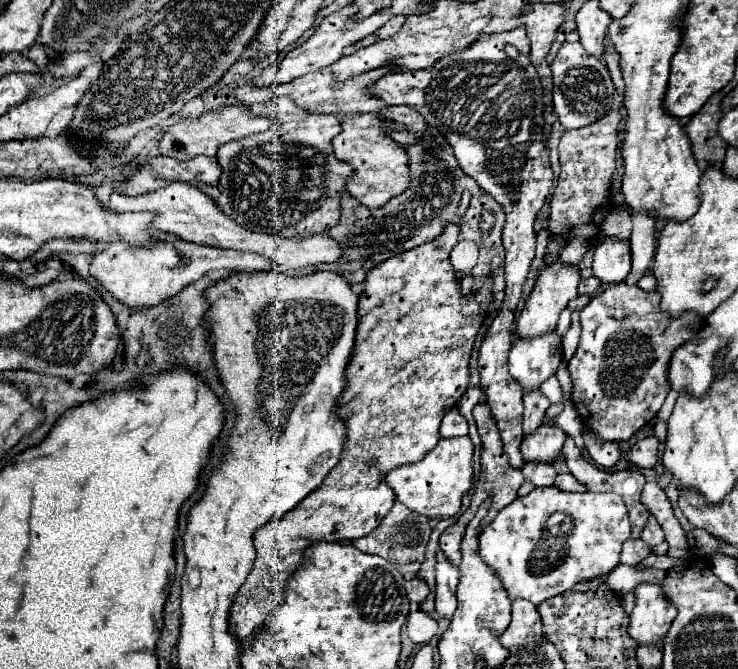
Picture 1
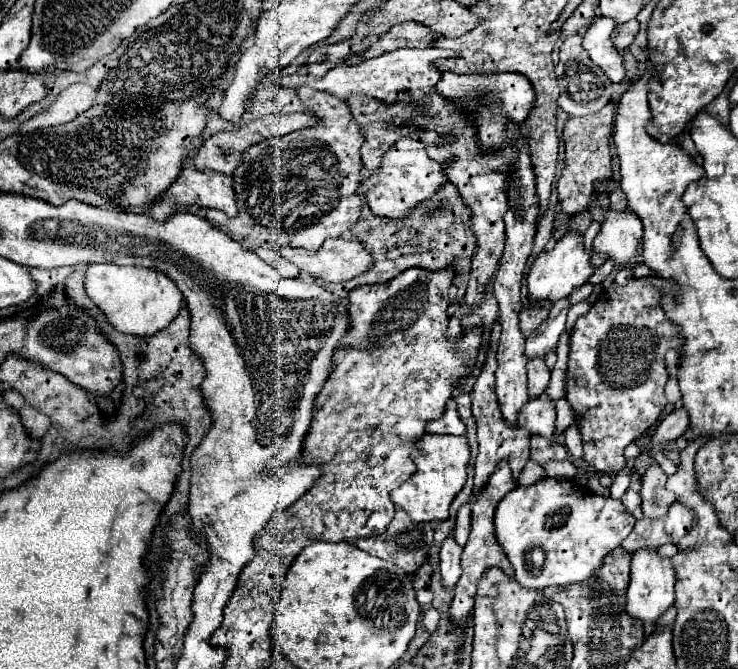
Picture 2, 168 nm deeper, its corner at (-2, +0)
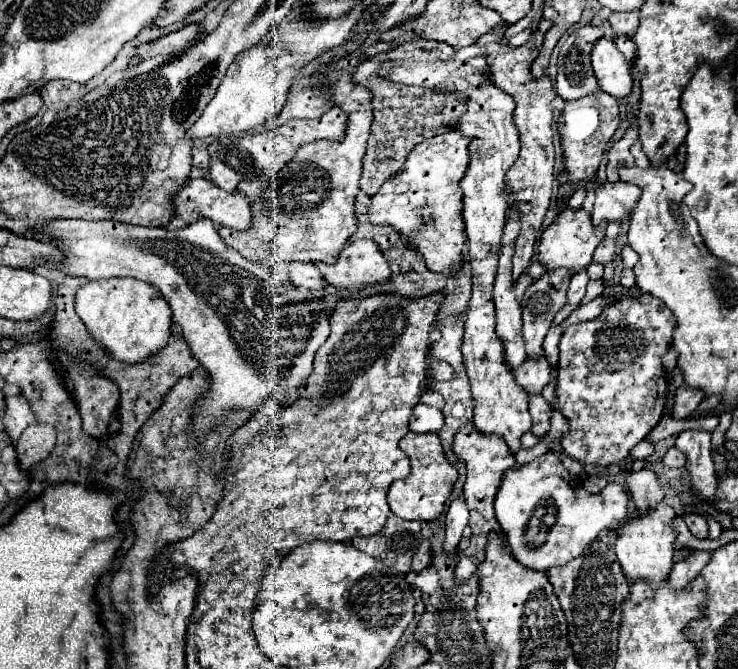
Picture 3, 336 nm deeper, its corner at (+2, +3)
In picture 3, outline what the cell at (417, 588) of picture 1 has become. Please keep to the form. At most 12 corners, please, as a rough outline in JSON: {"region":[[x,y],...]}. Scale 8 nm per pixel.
{"region":[[417,548],[413,570],[421,572],[431,564],[431,552]]}

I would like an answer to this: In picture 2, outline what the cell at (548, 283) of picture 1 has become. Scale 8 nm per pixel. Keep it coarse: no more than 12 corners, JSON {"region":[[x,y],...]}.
{"region":[[583,235],[543,251],[527,277],[529,305],[557,303],[589,281]]}

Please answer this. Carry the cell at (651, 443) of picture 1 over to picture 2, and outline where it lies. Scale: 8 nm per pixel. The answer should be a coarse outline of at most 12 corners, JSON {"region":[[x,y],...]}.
{"region":[[685,409],[671,411],[649,437],[649,457],[669,476],[677,466],[665,445],[689,427]]}

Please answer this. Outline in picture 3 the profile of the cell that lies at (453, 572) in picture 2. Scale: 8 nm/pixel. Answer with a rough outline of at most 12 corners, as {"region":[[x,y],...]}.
{"region":[[463,496],[449,504],[445,552],[457,550],[469,510]]}

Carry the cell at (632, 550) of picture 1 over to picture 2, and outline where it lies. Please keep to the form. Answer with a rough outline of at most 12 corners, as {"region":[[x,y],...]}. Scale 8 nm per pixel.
{"region":[[641,519],[623,541],[627,553],[669,543],[663,519]]}

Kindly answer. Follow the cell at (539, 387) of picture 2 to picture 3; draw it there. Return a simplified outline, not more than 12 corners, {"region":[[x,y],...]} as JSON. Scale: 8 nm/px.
{"region":[[545,272],[523,298],[527,356],[543,338],[565,306],[571,276]]}

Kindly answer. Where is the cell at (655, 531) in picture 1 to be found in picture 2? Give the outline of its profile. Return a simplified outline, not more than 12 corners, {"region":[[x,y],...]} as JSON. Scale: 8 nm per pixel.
{"region":[[655,463],[643,475],[641,509],[661,519],[675,495],[665,493],[665,473]]}

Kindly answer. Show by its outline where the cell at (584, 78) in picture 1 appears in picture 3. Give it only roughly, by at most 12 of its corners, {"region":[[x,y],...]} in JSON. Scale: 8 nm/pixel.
{"region":[[583,26],[557,56],[557,94],[569,102],[599,90],[591,50],[605,30]]}

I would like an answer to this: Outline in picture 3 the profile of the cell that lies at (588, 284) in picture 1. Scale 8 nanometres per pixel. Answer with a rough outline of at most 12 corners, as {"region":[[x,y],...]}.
{"region":[[603,240],[593,260],[609,264],[615,256],[615,240]]}

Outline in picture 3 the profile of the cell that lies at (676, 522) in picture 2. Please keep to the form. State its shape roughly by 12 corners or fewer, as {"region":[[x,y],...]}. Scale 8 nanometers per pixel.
{"region":[[701,514],[683,516],[695,538],[709,536],[707,520]]}

